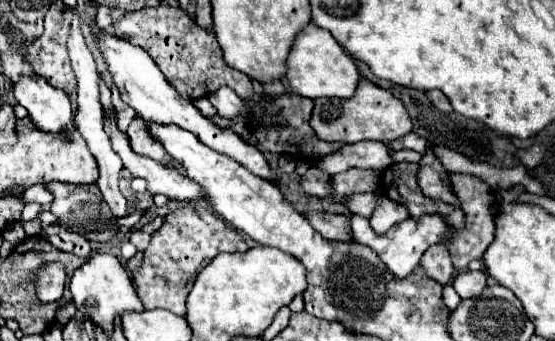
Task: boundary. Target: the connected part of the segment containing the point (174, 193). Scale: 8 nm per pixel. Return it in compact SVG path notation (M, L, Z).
M111 111L111 115L105 115L105 123L103 123L103 129L105 133L109 135L111 139L111 147L115 149L115 153L121 157L123 161L123 167L133 175L133 177L141 177L147 181L147 191L151 195L155 193L161 193L161 195L167 195L169 199L177 199L177 201L193 201L193 199L203 199L203 193L199 189L199 185L195 185L195 181L191 181L189 177L181 175L177 169L169 169L165 167L161 161L155 161L151 157L143 157L139 153L135 153L127 141L127 135L117 129L117 119L115 119L115 111Z

